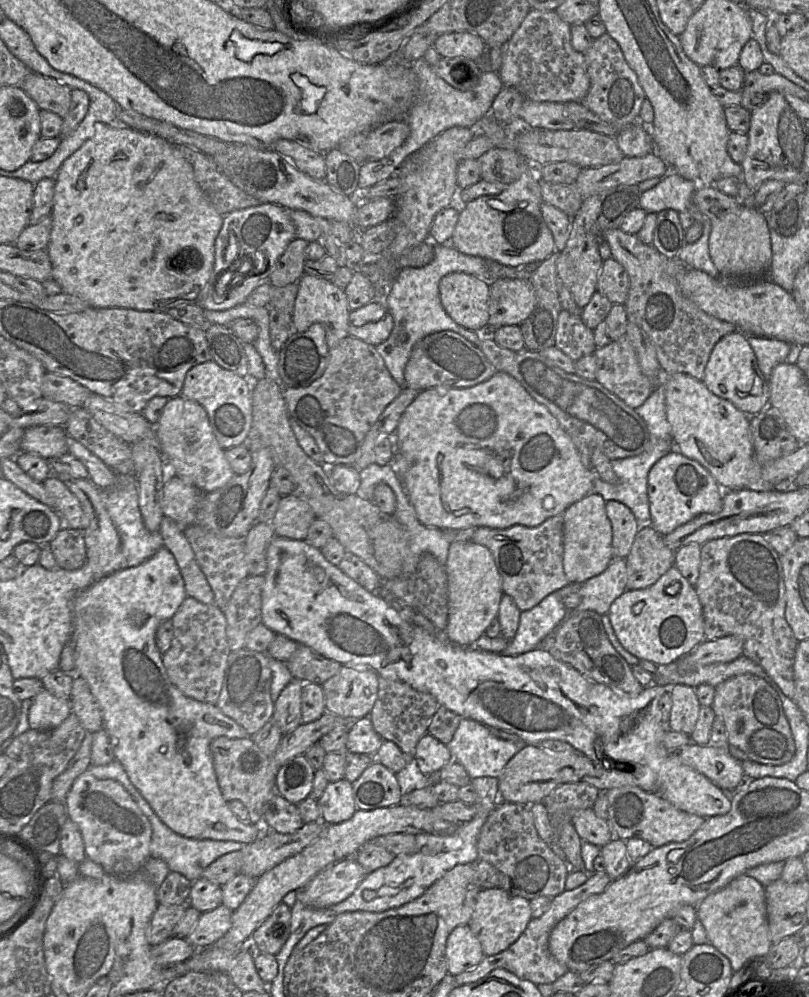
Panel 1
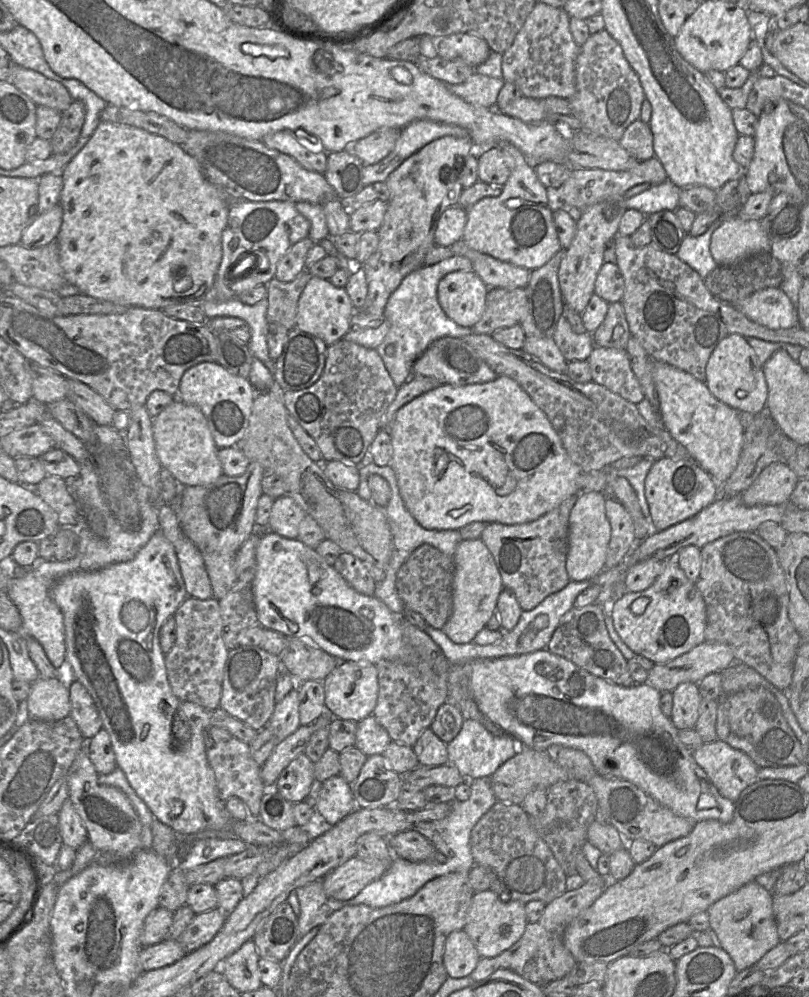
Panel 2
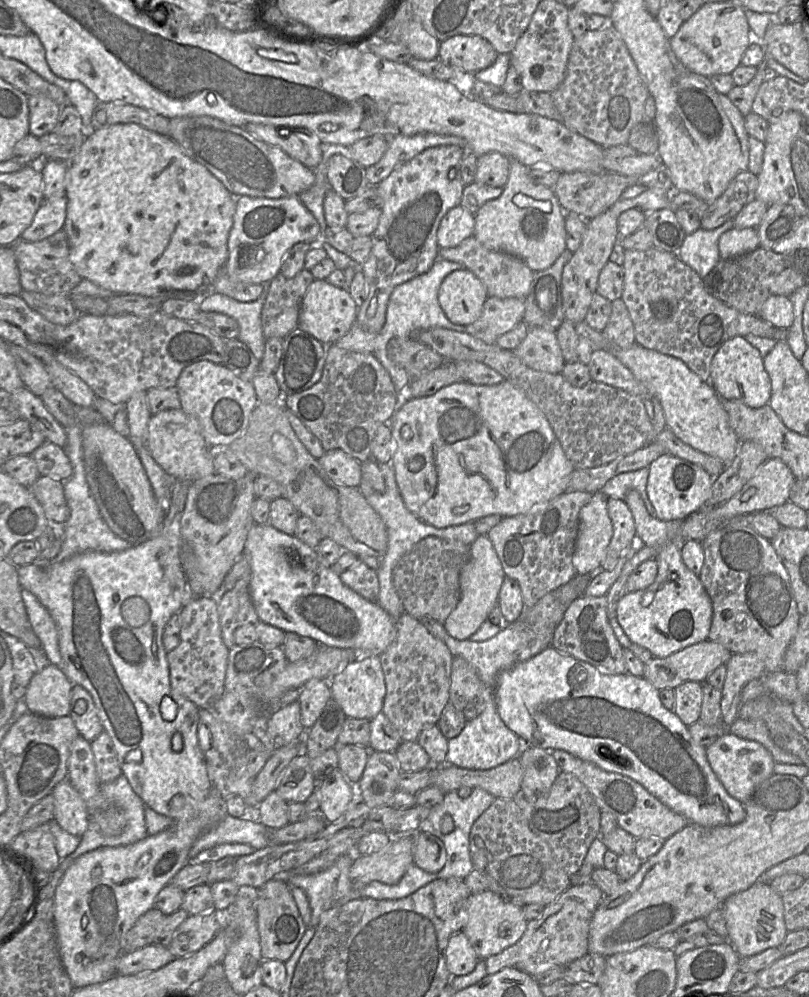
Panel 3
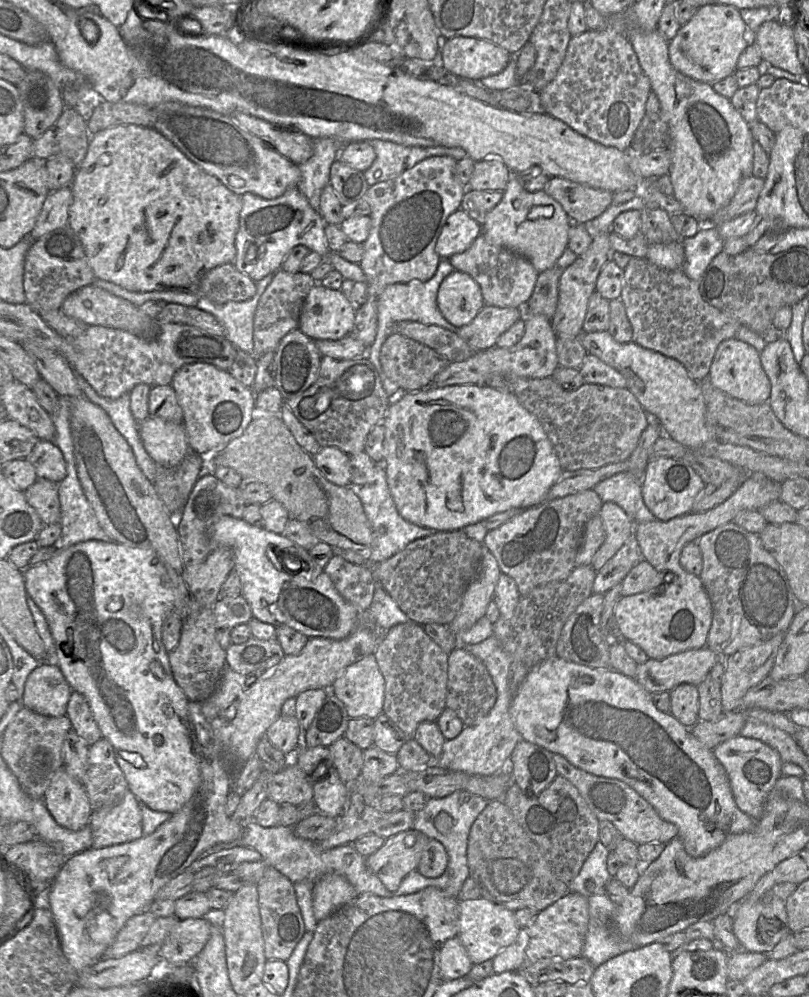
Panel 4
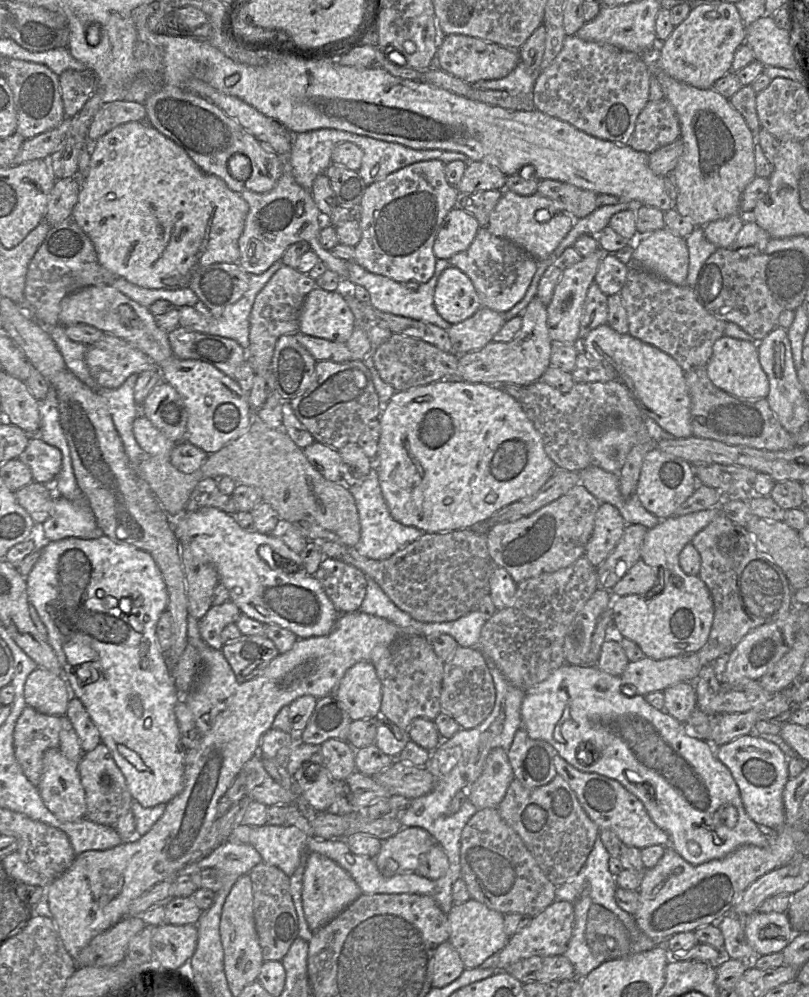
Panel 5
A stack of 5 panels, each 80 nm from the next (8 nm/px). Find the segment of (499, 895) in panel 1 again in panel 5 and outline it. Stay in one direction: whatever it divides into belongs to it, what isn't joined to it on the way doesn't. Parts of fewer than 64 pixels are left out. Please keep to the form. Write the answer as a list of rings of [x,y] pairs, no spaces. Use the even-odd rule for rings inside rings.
[[[474,899],[462,904],[453,904],[448,914],[448,921],[450,925],[448,941],[457,950],[467,969],[477,968],[488,957],[499,953],[509,938],[504,931],[504,915]]]

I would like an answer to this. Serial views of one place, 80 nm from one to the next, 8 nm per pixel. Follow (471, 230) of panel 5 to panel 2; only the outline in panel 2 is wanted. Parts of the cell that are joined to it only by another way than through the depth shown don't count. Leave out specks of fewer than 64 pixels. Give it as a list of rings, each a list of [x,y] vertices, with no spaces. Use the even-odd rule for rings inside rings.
[[[451,206],[439,216],[434,232],[437,246],[449,247],[462,240],[467,222],[467,211],[459,206]]]

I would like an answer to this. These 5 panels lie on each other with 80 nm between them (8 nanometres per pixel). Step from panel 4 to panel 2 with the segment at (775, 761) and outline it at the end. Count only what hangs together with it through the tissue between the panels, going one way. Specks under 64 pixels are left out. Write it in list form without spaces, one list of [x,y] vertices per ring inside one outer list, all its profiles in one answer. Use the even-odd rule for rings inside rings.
[[[715,740],[692,752],[719,793],[735,803],[742,791],[759,780],[759,767],[744,752]]]

